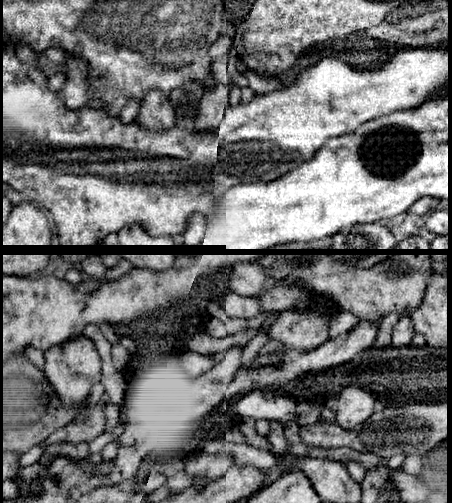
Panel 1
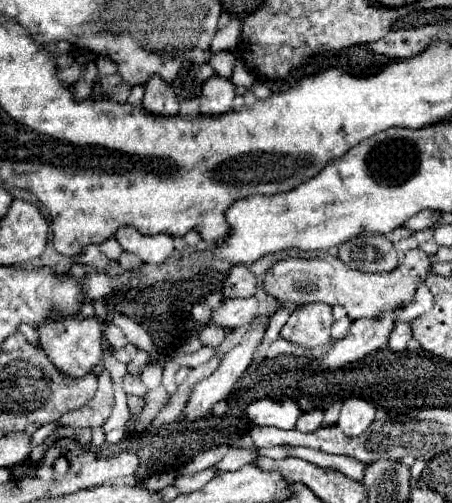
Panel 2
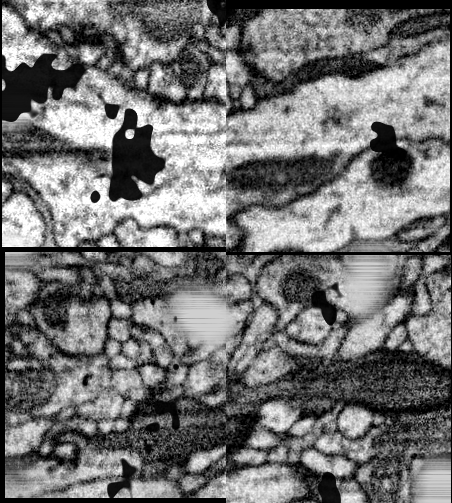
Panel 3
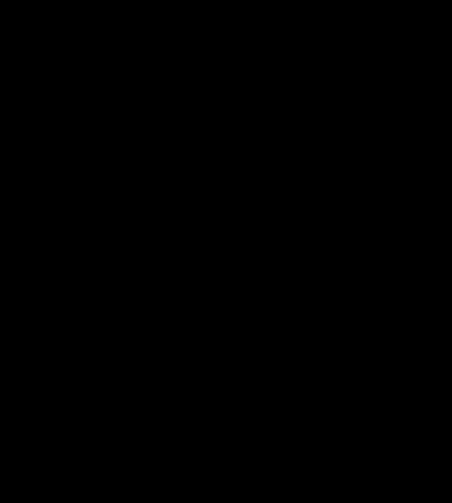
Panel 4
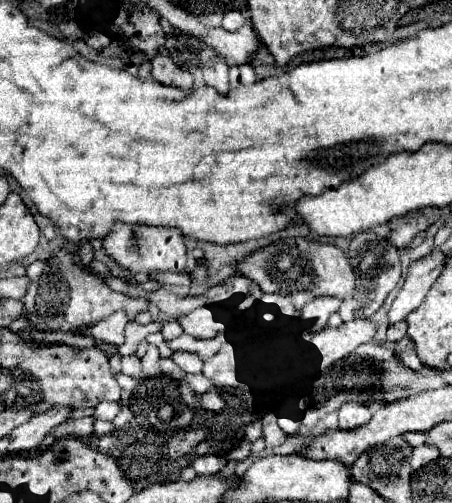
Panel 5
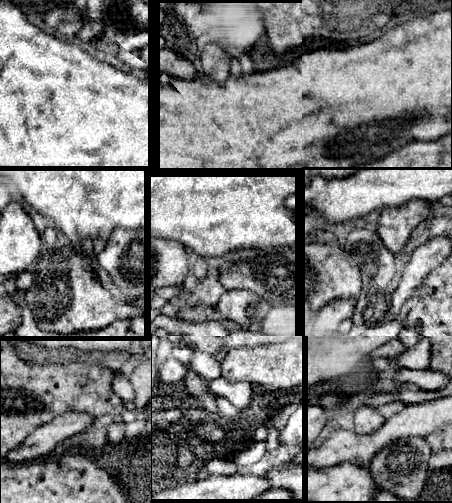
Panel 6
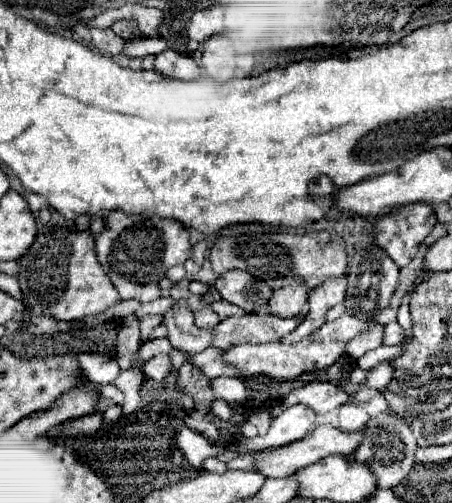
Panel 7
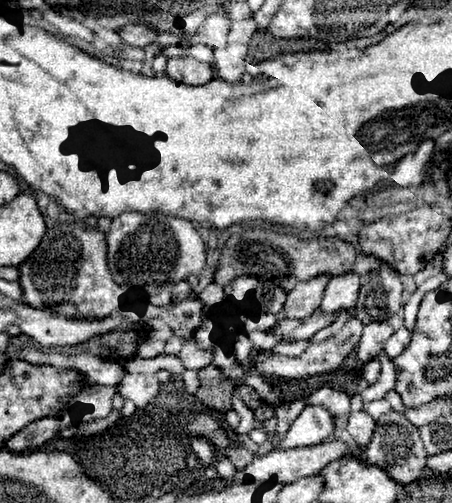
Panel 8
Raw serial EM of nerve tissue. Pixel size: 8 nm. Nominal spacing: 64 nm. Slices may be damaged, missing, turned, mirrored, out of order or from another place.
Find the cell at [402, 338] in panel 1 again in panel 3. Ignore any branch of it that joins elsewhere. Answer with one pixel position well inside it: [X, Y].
[399, 335]

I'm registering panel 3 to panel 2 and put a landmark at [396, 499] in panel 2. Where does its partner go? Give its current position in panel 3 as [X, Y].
[395, 502]

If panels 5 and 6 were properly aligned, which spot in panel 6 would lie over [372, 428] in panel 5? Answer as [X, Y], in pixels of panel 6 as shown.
[388, 433]

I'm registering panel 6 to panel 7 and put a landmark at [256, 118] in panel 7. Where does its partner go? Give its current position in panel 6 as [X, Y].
[256, 113]

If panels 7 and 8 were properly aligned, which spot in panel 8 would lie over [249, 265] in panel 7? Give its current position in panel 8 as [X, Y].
[259, 271]

